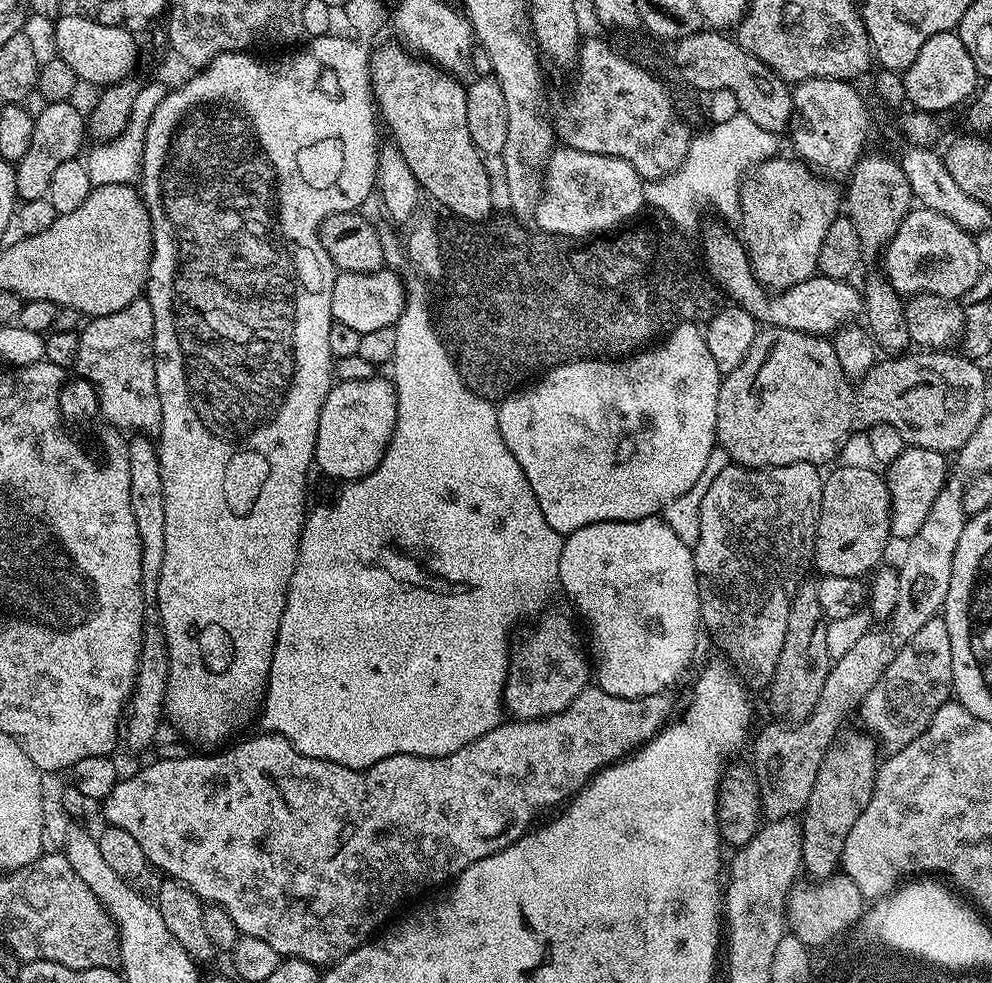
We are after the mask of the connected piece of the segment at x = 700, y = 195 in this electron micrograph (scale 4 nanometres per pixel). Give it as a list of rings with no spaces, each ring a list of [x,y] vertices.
[[[738,115],[727,122],[712,124],[705,132],[697,131],[693,135],[684,161],[675,172],[645,183],[645,201],[661,208],[664,212],[660,212],[680,230],[692,228],[699,222],[703,204],[713,204],[720,212],[735,213],[740,207],[740,185],[745,176],[763,160],[777,155],[776,140],[777,133],[762,130],[762,126],[745,116]]]

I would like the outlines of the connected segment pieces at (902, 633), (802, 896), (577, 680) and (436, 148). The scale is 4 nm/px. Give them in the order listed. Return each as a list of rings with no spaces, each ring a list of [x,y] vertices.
[[[963,479],[945,480],[944,489],[938,498],[934,498],[930,514],[926,514],[926,522],[922,522],[922,530],[918,530],[918,534],[907,541],[908,553],[905,554],[904,561],[898,564],[898,606],[894,606],[887,620],[862,634],[852,649],[846,650],[842,658],[834,661],[826,678],[826,686],[822,686],[822,698],[818,698],[812,713],[791,726],[772,722],[776,724],[768,724],[760,733],[755,733],[750,749],[756,755],[754,771],[760,782],[762,812],[769,821],[803,813],[814,790],[814,778],[818,778],[818,770],[841,731],[840,723],[851,712],[853,715],[859,709],[866,694],[874,690],[878,678],[886,666],[894,662],[902,646],[906,646],[906,642],[914,638],[914,634],[918,634],[918,630],[922,630],[922,626],[926,626],[926,622],[943,609],[946,590],[950,590],[954,550],[958,550],[958,538],[962,538],[966,519],[964,486]]]
[[[833,874],[827,880],[819,882],[808,882],[812,884],[801,884],[796,882],[788,892],[787,896],[787,915],[786,924],[790,929],[791,935],[803,941],[806,945],[811,945],[817,941],[828,940],[833,933],[843,937],[853,926],[856,926],[861,917],[866,912],[866,897],[858,890],[855,880],[843,874]]]
[[[547,612],[535,621],[536,629],[510,652],[504,707],[509,717],[518,720],[541,720],[558,714],[590,684],[590,656],[585,645],[580,645],[575,626],[562,613]]]
[[[399,43],[384,44],[370,56],[370,75],[372,77],[372,94],[378,116],[388,123],[392,131],[391,139],[400,149],[406,166],[414,174],[421,189],[428,192],[444,208],[453,212],[453,217],[473,222],[483,222],[493,215],[492,180],[488,177],[486,163],[471,141],[467,126],[465,85],[459,84],[455,75],[449,74],[435,64],[411,53]]]

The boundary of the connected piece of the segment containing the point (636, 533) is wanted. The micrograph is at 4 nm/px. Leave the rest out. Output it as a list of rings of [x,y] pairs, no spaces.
[[[647,516],[641,520],[607,520],[590,526],[582,526],[578,530],[567,533],[564,536],[562,546],[562,558],[558,562],[558,574],[560,575],[559,587],[564,588],[566,595],[572,599],[574,607],[580,611],[584,624],[588,627],[588,636],[592,639],[590,644],[590,656],[594,661],[594,680],[606,694],[614,694],[618,698],[642,698],[653,696],[659,692],[671,689],[671,684],[684,672],[684,667],[692,660],[696,652],[696,631],[701,631],[700,623],[700,599],[698,598],[698,586],[696,585],[696,567],[692,561],[692,548],[683,544],[670,530],[668,523],[660,516]]]

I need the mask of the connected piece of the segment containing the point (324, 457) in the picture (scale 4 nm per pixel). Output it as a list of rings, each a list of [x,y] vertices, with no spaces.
[[[391,379],[333,383],[319,416],[313,456],[315,467],[330,478],[340,478],[342,482],[368,476],[384,457],[396,420],[396,389]]]

